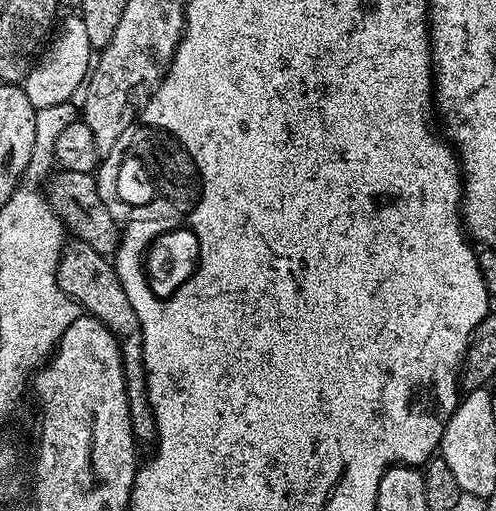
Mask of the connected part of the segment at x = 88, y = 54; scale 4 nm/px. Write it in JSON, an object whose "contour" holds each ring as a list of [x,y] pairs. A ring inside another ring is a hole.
{"contour":[[[82,17],[74,18],[65,20],[63,28],[61,23],[58,28],[59,36],[57,31],[22,81],[21,86],[25,96],[29,97],[29,101],[35,108],[61,105],[70,101],[75,90],[84,86],[89,78],[89,72],[93,66],[93,48],[89,45],[89,32],[85,29],[85,21]]]}

